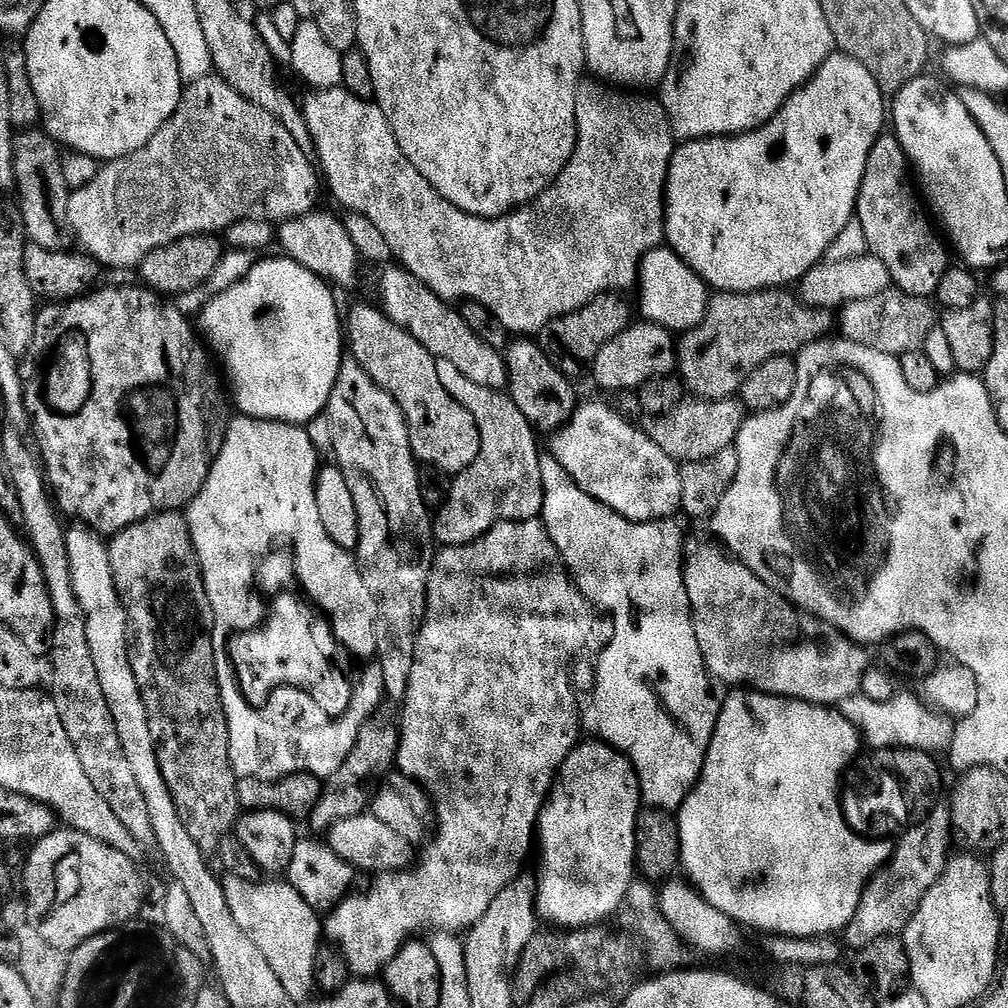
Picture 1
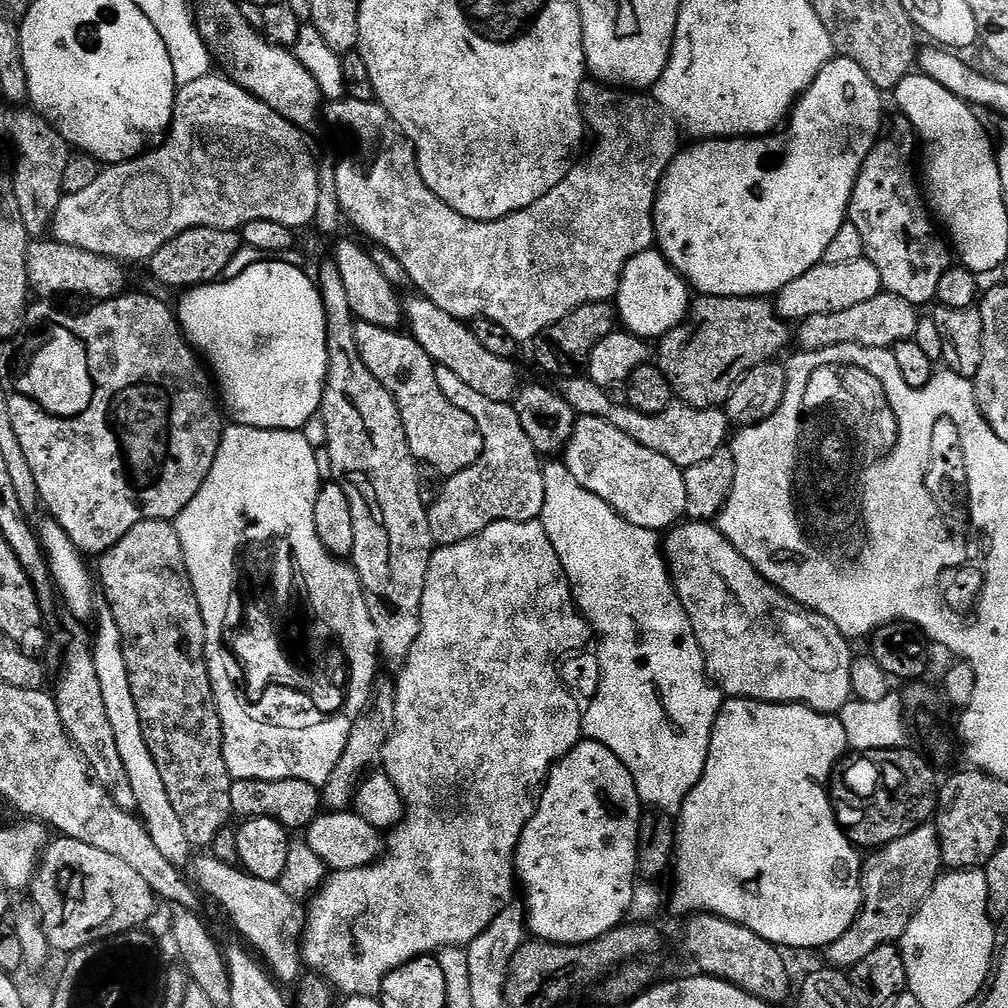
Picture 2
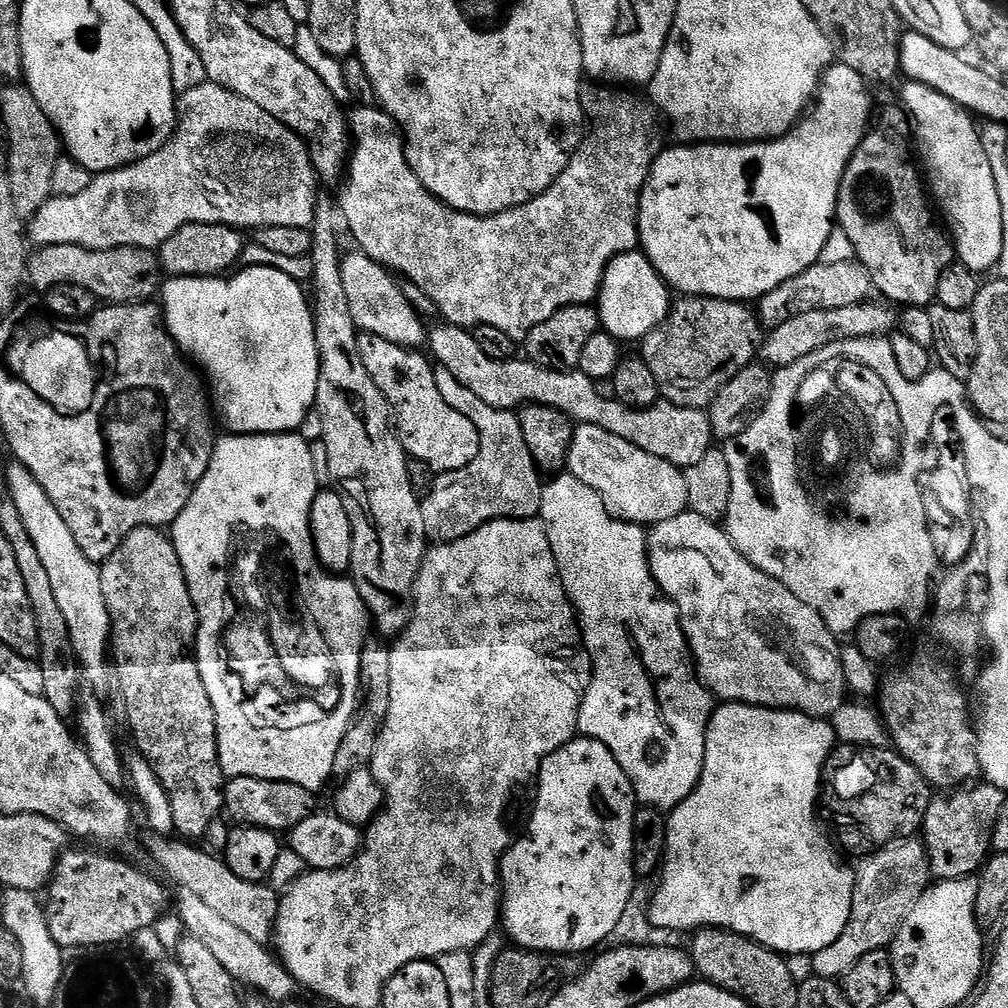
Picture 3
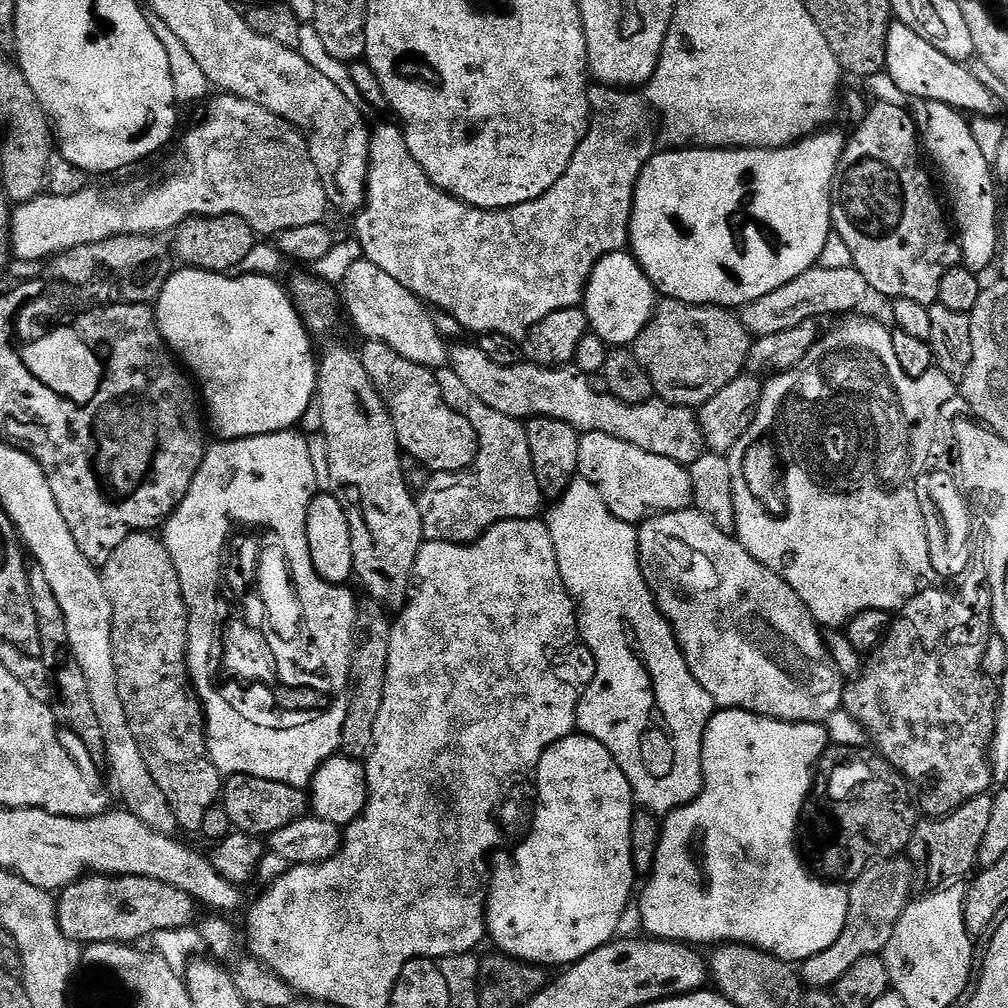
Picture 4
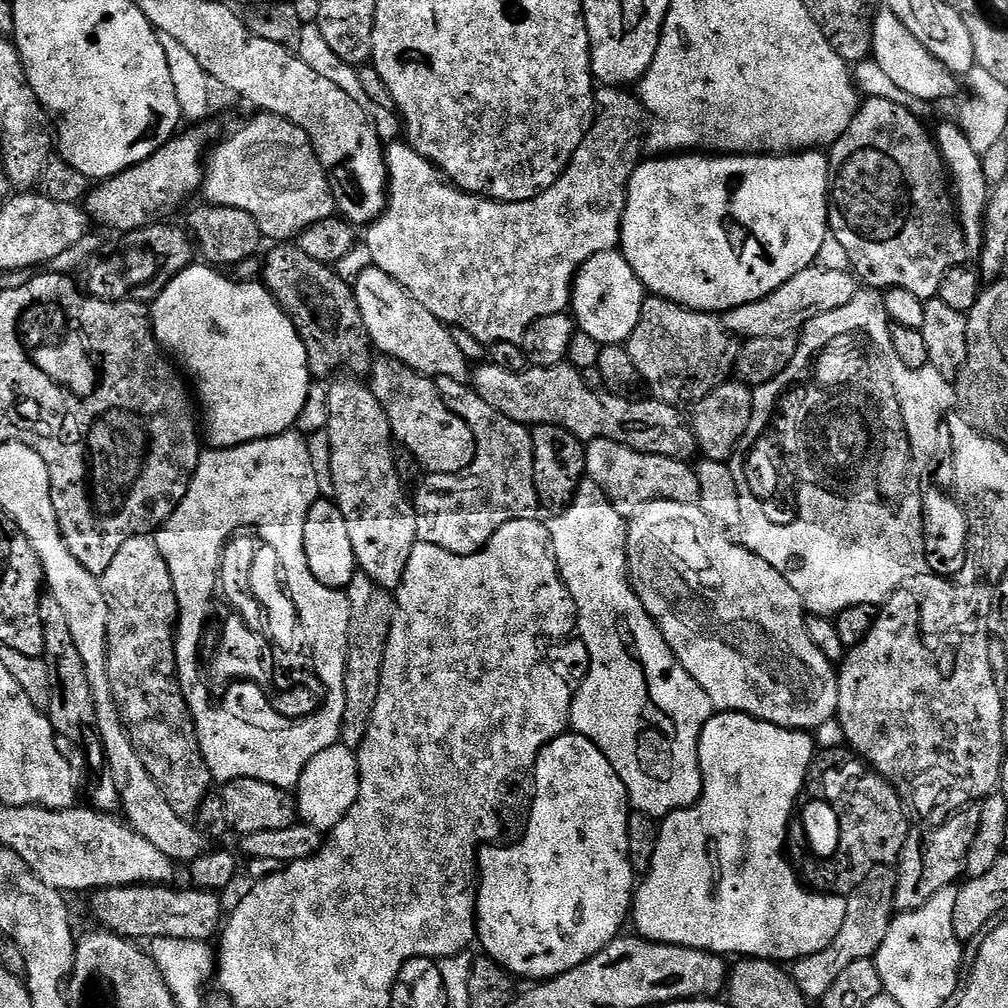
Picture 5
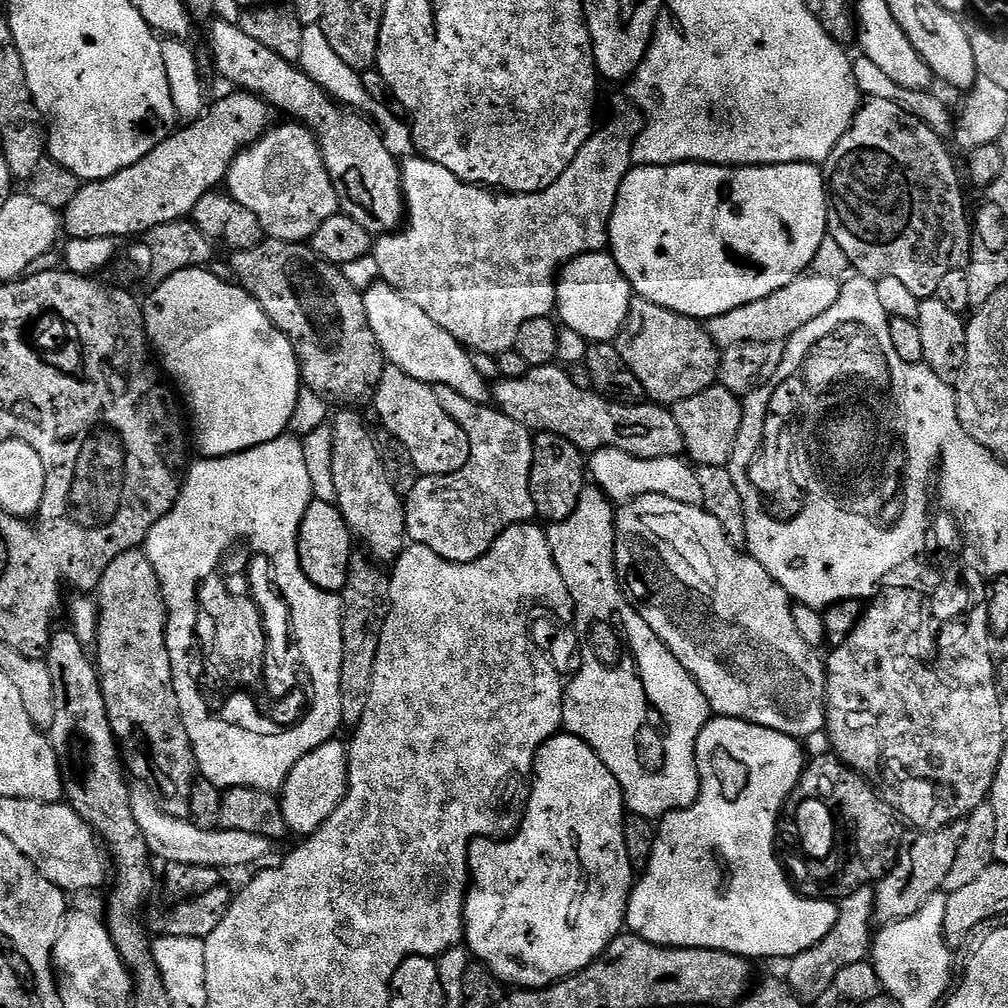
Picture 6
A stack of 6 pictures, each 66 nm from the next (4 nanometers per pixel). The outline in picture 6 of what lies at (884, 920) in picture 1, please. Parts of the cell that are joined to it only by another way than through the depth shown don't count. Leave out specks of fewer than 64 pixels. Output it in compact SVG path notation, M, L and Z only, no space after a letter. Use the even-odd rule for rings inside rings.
M875 887L854 890L854 894L839 901L838 907L840 913L838 922L834 922L834 930L830 930L830 934L826 934L822 942L810 946L810 950L791 957L789 964L792 965L788 968L786 983L805 1002L815 1002L818 998L822 998L822 994L826 994L826 989L830 987L830 982L834 982L834 978L838 978L838 974L846 970L846 966L854 966L854 962L869 959L874 939L872 924L874 925L876 920Z

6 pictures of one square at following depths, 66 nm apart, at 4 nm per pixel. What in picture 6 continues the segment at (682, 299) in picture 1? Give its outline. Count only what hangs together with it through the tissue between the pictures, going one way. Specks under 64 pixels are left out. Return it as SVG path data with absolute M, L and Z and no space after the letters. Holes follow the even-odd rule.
M607 251L587 252L569 260L556 277L555 315L563 327L575 330L593 344L615 341L632 316L634 293Z

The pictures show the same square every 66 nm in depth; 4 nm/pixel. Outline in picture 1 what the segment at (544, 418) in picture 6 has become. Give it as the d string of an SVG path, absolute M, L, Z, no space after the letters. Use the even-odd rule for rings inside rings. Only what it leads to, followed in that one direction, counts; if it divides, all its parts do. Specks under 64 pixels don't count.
M402 266L385 267L379 274L381 276L378 304L395 324L402 326L402 330L410 333L437 360L451 362L459 372L466 374L466 378L478 382L478 386L486 386L486 390L494 390L495 392L504 392L507 389L508 367L504 365L503 355L497 349L486 346L486 342L482 342L482 338L478 338L478 334L474 334L474 330L470 330L470 326L466 326L459 311L449 301L440 300L434 294L434 290L430 290L421 280L411 276ZM685 398L670 414L653 416L643 421L642 427L650 442L656 443L665 454L683 466L714 458L714 454L733 447L738 430L744 425L746 409L739 399L702 400Z

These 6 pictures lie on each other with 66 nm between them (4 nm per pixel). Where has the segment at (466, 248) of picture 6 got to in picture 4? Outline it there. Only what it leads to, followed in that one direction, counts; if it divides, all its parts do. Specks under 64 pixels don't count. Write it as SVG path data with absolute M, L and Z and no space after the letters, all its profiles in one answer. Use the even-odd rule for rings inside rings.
M593 83L588 90L588 105L592 108L592 115L588 121L588 133L582 138L570 166L554 182L554 186L546 194L542 194L537 200L531 200L525 204L519 204L513 208L472 208L469 204L464 204L460 200L455 200L450 194L446 194L414 162L410 150L404 141L404 133L395 123L380 124L371 129L372 141L370 142L370 166L368 167L368 195L364 201L363 208L355 213L356 236L360 239L360 248L363 259L374 262L374 266L382 266L390 278L398 278L406 290L410 290L413 296L423 300L425 305L433 309L441 308L448 316L453 316L464 328L469 328L475 334L493 332L494 334L506 334L506 338L514 338L523 341L528 335L528 331L546 314L554 314L558 310L577 307L583 301L584 288L588 284L588 279L592 273L592 267L604 256L611 252L623 252L629 247L628 227L632 221L632 195L636 189L638 178L646 166L646 162L658 151L658 124L654 119L653 109L649 101L643 95L632 90L622 88L609 88L606 84Z

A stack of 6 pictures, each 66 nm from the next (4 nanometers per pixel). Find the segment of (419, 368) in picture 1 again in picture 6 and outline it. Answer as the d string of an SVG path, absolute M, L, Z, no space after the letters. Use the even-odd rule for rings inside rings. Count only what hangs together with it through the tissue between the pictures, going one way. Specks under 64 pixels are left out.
M388 366L376 388L375 404L385 430L397 440L395 443L399 447L410 454L420 476L449 476L466 466L470 458L466 430L462 430L462 426L458 426L458 422L454 422L454 418L442 410L433 385L410 378L406 370Z

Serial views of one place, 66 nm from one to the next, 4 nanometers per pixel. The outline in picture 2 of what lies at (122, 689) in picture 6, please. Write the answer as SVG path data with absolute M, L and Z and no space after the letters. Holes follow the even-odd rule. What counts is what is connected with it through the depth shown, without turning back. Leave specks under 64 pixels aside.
M167 520L138 522L126 530L126 534L109 552L99 557L98 564L99 585L104 586L104 592L108 595L107 605L122 634L130 690L134 690L134 702L138 706L138 718L142 718L146 746L150 746L150 754L154 754L154 766L158 766L162 774L166 794L170 794L170 802L182 821L186 838L192 843L193 849L211 849L214 838L218 838L223 828L229 827L231 820L228 819L234 816L230 806L233 778L226 766L222 722L206 662L206 626L202 622L198 594L190 582L175 523Z

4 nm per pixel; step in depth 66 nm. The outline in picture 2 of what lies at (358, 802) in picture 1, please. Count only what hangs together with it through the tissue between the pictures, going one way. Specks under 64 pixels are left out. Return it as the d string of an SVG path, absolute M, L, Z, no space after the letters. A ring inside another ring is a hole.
M377 675L372 690L370 706L352 724L350 738L346 738L346 750L342 750L342 758L338 758L338 766L334 766L334 774L322 785L322 804L329 812L342 812L353 807L356 791L360 789L360 781L369 775L372 763L379 761L384 755L384 747L394 726L394 706L396 705L396 682L390 675Z

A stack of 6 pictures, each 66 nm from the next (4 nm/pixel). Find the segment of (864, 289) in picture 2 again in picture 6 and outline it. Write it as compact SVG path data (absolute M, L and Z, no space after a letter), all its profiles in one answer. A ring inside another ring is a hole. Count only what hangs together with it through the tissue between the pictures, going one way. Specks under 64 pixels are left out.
M805 274L799 276L790 286L782 286L782 290L774 290L774 294L766 294L766 298L758 298L758 302L750 302L746 306L738 306L738 310L730 310L726 314L716 316L707 321L706 327L712 341L720 349L733 348L746 342L787 342L796 332L801 331L807 323L820 318L839 298L841 281L832 274Z

